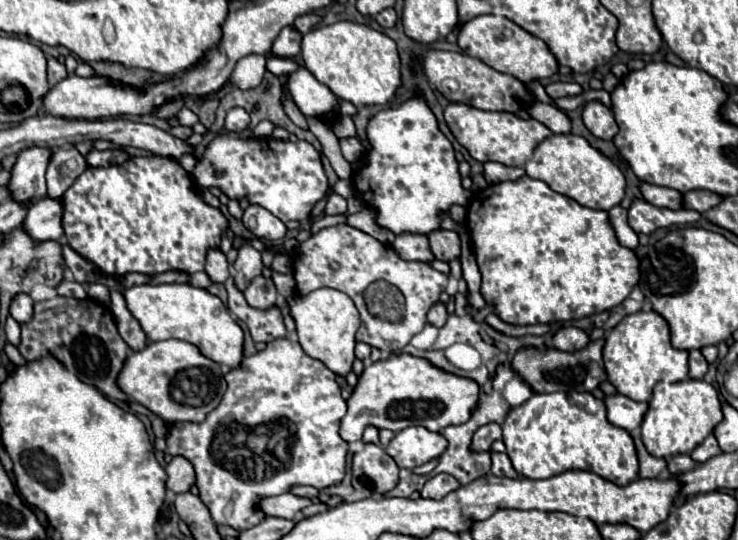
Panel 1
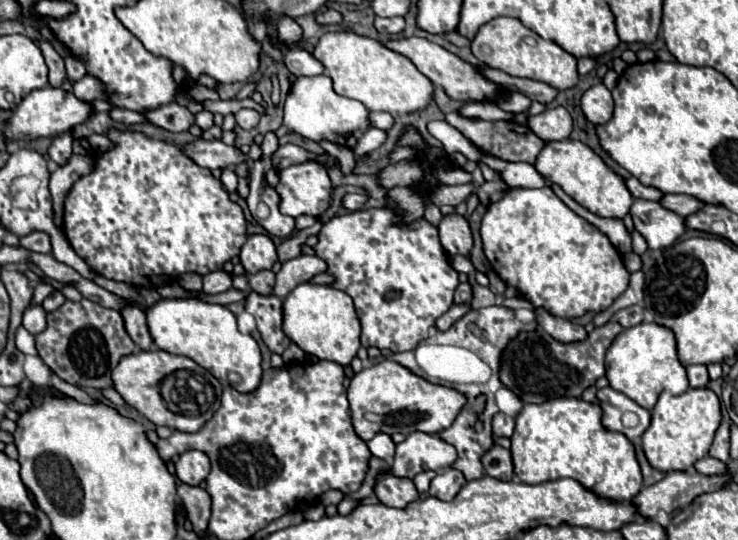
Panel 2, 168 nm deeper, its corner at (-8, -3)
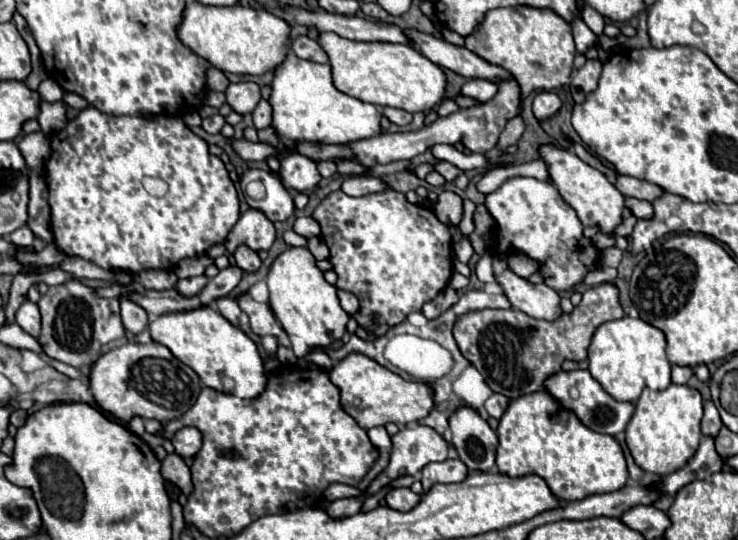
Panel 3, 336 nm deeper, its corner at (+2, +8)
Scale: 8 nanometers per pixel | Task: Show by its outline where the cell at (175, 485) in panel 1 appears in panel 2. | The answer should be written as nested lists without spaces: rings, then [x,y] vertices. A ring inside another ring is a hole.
[[[198,449],[184,451],[176,461],[176,475],[180,477],[182,483],[200,485],[208,477],[208,473],[210,473],[210,459],[204,451]]]

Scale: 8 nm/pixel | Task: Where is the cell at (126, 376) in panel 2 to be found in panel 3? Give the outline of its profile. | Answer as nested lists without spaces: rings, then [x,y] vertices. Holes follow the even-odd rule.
[[[124,342],[122,346],[116,346],[116,348],[108,350],[106,354],[102,354],[102,356],[94,362],[92,372],[90,372],[90,390],[92,390],[94,398],[96,398],[96,402],[100,404],[100,408],[104,408],[106,412],[114,414],[114,416],[120,418],[120,420],[128,420],[128,418],[132,418],[132,416],[144,416],[144,418],[154,418],[154,420],[158,420],[158,422],[168,422],[168,420],[174,420],[174,418],[180,418],[180,416],[182,416],[182,412],[178,412],[178,410],[166,410],[166,408],[162,408],[162,406],[150,402],[150,400],[146,400],[136,388],[132,388],[132,386],[128,384],[132,366],[134,366],[138,360],[148,358],[148,356],[174,360],[172,352],[170,352],[166,346],[162,346],[162,344],[156,344],[156,342],[152,342],[152,344]]]

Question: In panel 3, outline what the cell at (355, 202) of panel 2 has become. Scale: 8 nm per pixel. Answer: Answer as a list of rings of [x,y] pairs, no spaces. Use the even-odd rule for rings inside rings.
[[[354,176],[354,178],[346,178],[342,184],[342,190],[348,196],[364,196],[370,192],[382,192],[386,188],[386,184],[378,178],[370,178],[370,176]]]

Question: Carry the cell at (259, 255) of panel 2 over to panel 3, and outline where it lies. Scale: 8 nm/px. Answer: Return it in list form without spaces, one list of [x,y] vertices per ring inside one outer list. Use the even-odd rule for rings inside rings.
[[[250,208],[240,216],[240,220],[232,228],[224,244],[228,254],[234,254],[240,244],[252,248],[254,252],[260,252],[260,250],[268,250],[274,238],[276,238],[274,224],[262,212]]]

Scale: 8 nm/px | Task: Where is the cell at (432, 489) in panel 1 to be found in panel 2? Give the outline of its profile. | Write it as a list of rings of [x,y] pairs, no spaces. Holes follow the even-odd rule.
[[[446,469],[444,473],[438,473],[432,483],[430,483],[430,495],[436,497],[436,499],[442,499],[442,501],[452,501],[458,491],[462,489],[462,485],[466,483],[464,475],[458,471],[458,469]]]

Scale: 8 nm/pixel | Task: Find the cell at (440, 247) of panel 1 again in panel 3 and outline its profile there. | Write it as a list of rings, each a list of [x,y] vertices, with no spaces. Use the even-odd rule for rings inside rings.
[[[440,192],[434,214],[442,224],[458,226],[462,220],[462,198],[454,192]]]

